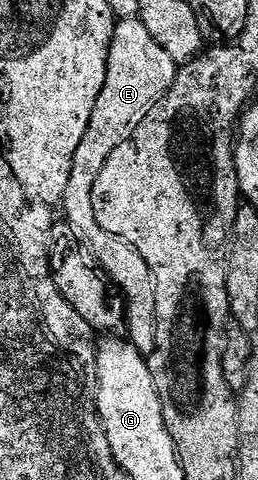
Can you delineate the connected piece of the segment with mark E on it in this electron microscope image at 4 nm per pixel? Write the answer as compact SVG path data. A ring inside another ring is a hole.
M120 17L116 21L107 57L105 84L101 88L101 96L97 96L89 128L85 128L85 136L81 136L81 144L77 144L73 168L69 172L69 184L65 187L61 203L61 209L67 213L65 221L75 233L76 239L121 295L127 316L126 337L137 348L137 352L144 356L151 354L157 344L155 277L153 272L149 272L149 264L145 264L145 256L141 256L141 252L137 252L133 244L111 236L109 232L105 232L105 228L92 221L88 190L93 190L93 184L97 184L97 176L101 176L105 160L109 160L112 152L131 137L139 121L167 95L169 88L175 83L176 69L173 56L169 56L169 52L165 52L165 48L161 48L161 44L157 44L153 36L149 36L149 28L145 28L139 17Z

